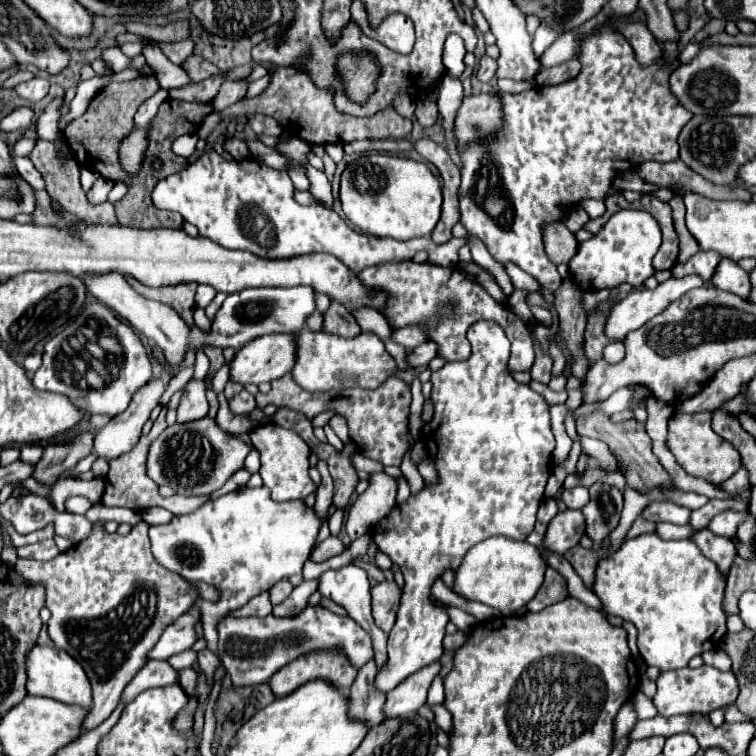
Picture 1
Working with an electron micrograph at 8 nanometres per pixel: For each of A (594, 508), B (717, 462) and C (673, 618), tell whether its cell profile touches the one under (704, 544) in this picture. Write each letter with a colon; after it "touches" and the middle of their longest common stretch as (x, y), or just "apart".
A: apart
B: apart
C: touches (707, 557)

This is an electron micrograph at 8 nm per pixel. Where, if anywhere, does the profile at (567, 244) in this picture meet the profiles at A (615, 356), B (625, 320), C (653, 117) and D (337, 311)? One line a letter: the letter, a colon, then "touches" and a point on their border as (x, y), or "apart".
A: apart
B: apart
C: touches (543, 243)
D: apart

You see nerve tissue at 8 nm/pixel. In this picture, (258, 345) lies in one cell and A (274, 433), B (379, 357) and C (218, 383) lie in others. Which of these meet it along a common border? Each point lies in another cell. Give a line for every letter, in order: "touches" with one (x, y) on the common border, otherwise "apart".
A: apart
B: touches (293, 353)
C: touches (228, 372)

